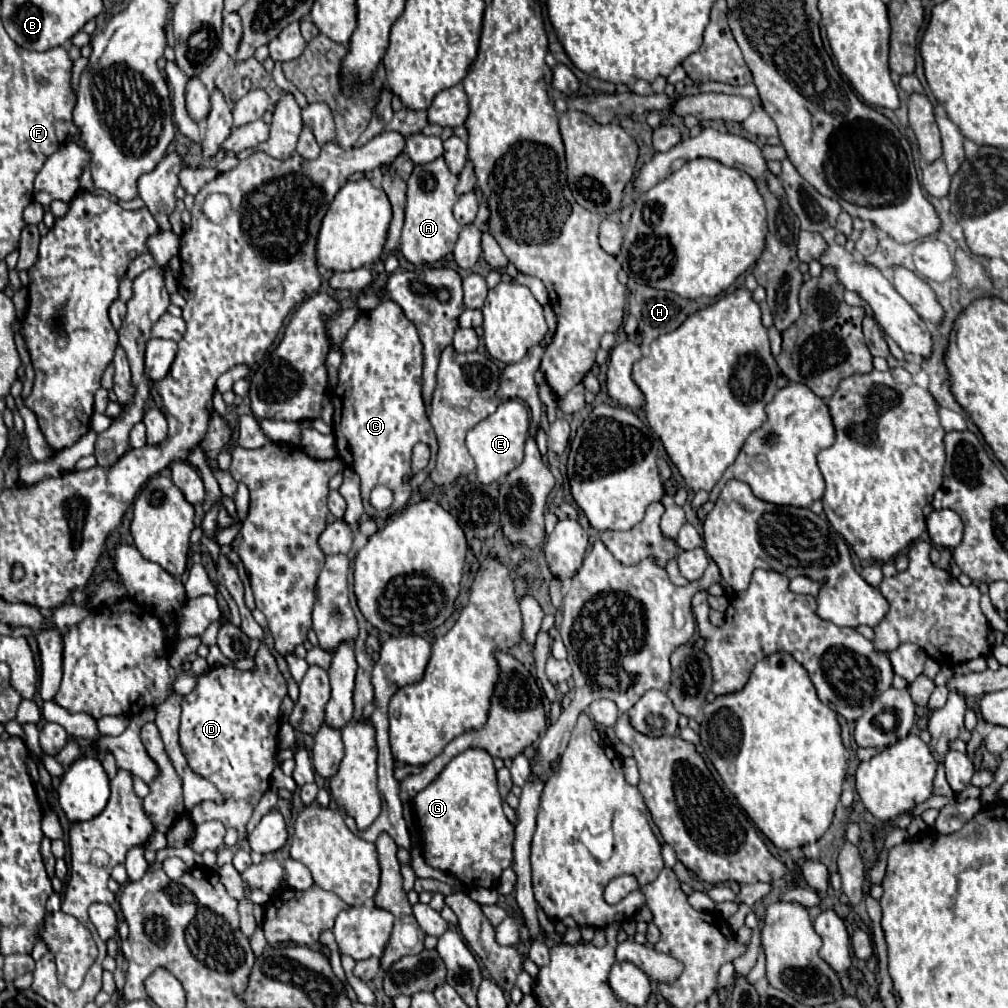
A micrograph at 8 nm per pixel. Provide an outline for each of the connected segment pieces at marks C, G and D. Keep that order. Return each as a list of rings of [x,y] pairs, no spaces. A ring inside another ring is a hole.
[[[383,297],[375,309],[359,315],[341,343],[341,353],[343,361],[339,367],[339,383],[333,397],[337,455],[343,465],[353,469],[361,479],[365,513],[373,519],[385,519],[403,509],[411,493],[417,491],[435,465],[437,439],[421,397],[421,339],[403,309],[389,297]],[[417,441],[431,447],[431,461],[423,471],[415,473],[409,483],[405,483],[403,479],[411,475],[411,449]],[[375,485],[385,485],[393,491],[395,499],[387,511],[375,511],[369,505],[369,493]]]
[[[467,749],[459,753],[449,761],[449,765],[437,775],[431,785],[415,795],[413,803],[421,827],[421,847],[425,861],[435,869],[455,875],[465,887],[497,887],[503,869],[511,865],[513,825],[503,813],[503,801],[497,791],[497,777],[491,755],[487,755],[487,751],[483,749]]]
[[[227,555],[217,559],[217,583],[223,585],[233,597],[241,613],[241,631],[249,633],[251,639],[259,639],[259,651],[255,655],[253,671],[239,671],[235,667],[217,665],[207,673],[197,675],[195,689],[183,697],[183,713],[179,739],[193,771],[199,771],[205,779],[215,783],[221,793],[227,795],[225,805],[199,803],[191,811],[193,823],[221,821],[225,827],[233,827],[239,833],[239,841],[247,839],[247,821],[261,795],[269,789],[269,779],[275,769],[277,753],[277,735],[279,735],[279,707],[287,695],[287,681],[283,679],[277,661],[269,647],[265,645],[265,631],[253,619],[251,611],[243,599],[243,583],[237,575],[237,567],[229,561]]]

